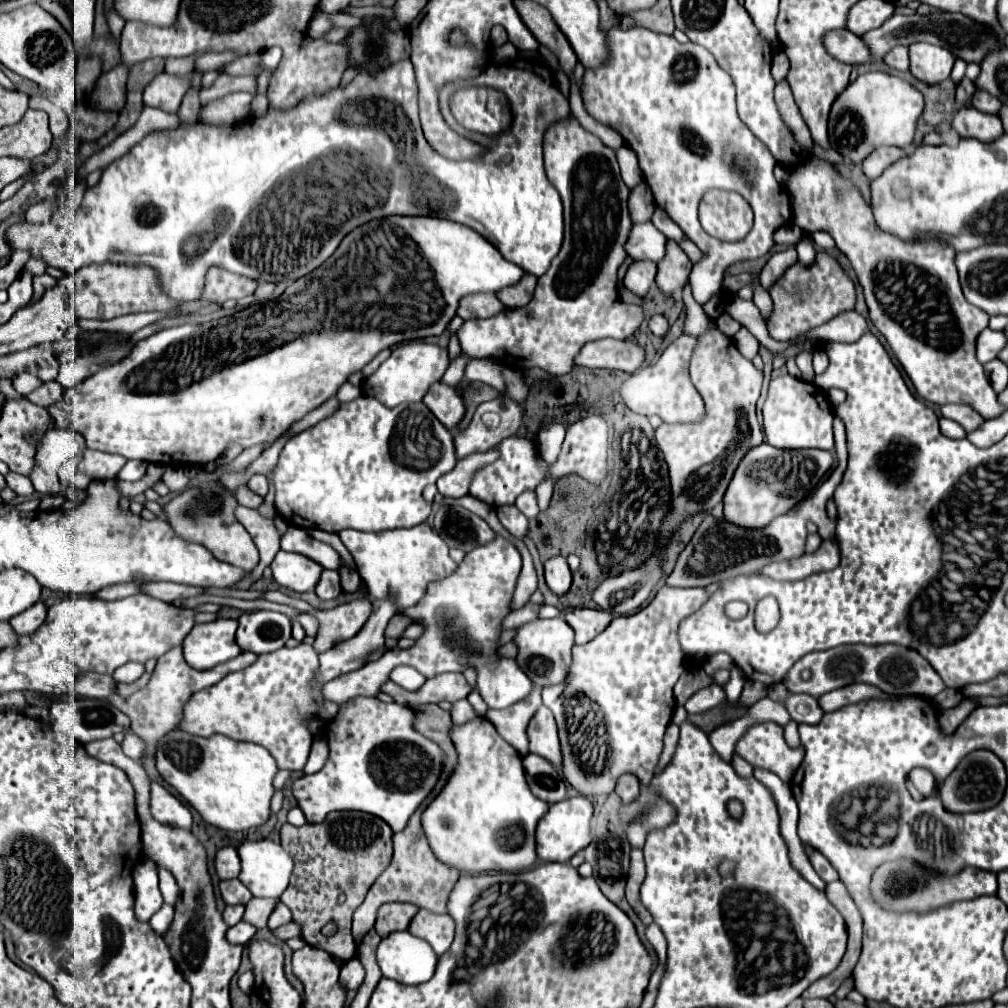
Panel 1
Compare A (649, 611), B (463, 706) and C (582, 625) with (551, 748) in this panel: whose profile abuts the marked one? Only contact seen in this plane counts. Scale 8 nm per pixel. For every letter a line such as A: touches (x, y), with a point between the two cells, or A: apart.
A: touches (557, 734)
B: apart
C: apart

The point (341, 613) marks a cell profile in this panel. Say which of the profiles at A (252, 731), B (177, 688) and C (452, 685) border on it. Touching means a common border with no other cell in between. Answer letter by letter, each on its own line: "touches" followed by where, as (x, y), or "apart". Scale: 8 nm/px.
A: touches (315, 649)
B: apart
C: apart

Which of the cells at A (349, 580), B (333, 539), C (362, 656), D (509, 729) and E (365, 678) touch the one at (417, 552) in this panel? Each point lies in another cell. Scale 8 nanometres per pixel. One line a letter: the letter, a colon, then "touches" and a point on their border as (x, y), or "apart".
A: touches (360, 576)
B: touches (348, 551)
C: touches (387, 600)
D: apart
E: touches (428, 586)

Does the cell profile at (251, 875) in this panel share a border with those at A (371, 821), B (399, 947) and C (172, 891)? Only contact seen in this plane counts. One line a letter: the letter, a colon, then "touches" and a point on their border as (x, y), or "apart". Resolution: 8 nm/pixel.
A: touches (292, 868)
B: apart
C: apart

